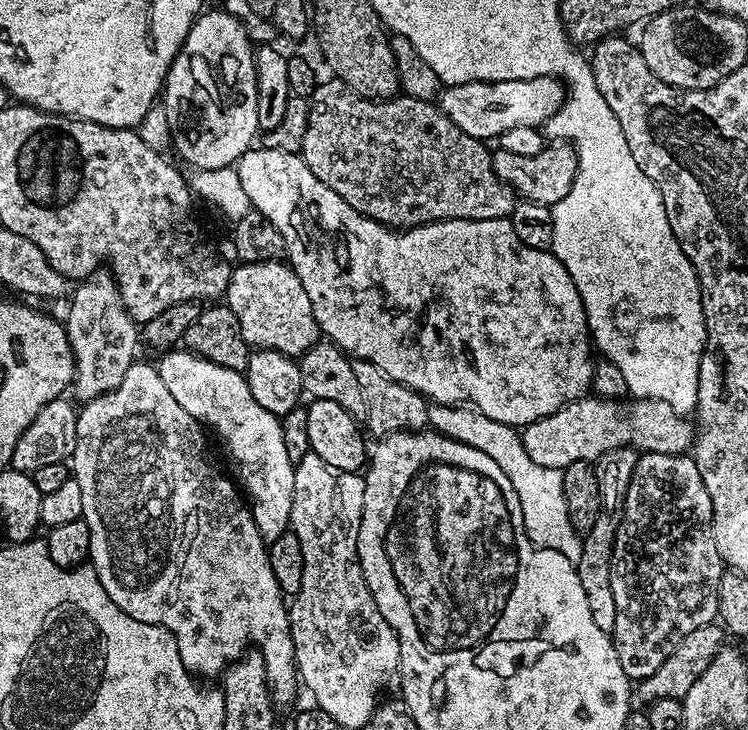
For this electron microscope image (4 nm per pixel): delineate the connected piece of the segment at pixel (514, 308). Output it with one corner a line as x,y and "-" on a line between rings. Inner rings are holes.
253,146
240,157
234,165
242,180
251,207
261,212
267,220
278,226
278,234
284,239
284,250
287,263
302,278
302,286
310,297
314,318
318,322
321,333
341,352
357,360
365,360
378,370
382,370
394,382
404,384
410,390
420,393
434,404
468,405
476,411
486,414
486,418
494,418
494,422
502,422
513,426
532,424
538,418
546,418
546,414
554,414
563,404
575,400
583,400
592,388
594,371
594,345
588,330
586,310
582,306
582,298
578,294
578,286
574,286
574,278
570,278
570,270
562,266
562,262
551,250
543,248
534,250
514,234
511,219
502,220
440,220
436,224
419,224
416,228
396,231
387,228
377,220
366,218
354,210
326,182
314,178
310,166
306,166
303,156
295,152

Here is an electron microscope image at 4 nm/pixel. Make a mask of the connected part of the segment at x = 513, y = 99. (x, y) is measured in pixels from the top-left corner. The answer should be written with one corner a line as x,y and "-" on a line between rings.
555,76
533,80
471,80
465,84
449,84
440,92
438,107
462,134
485,142
495,141
514,126
540,128
559,110
566,99
566,88

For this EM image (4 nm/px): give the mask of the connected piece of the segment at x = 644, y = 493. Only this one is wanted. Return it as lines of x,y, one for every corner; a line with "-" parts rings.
643,453
636,461
626,490
610,566
610,590
614,590
616,607
616,621
610,635
618,662
622,662
629,680
639,682
650,678
674,654
686,634
694,634
694,630
705,628
717,619
718,590
725,571
724,559
718,554
718,546
714,546
710,494
706,494
706,482
698,474
695,459
688,454

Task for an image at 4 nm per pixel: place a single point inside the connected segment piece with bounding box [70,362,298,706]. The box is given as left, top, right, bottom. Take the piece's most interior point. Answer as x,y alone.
170,540

